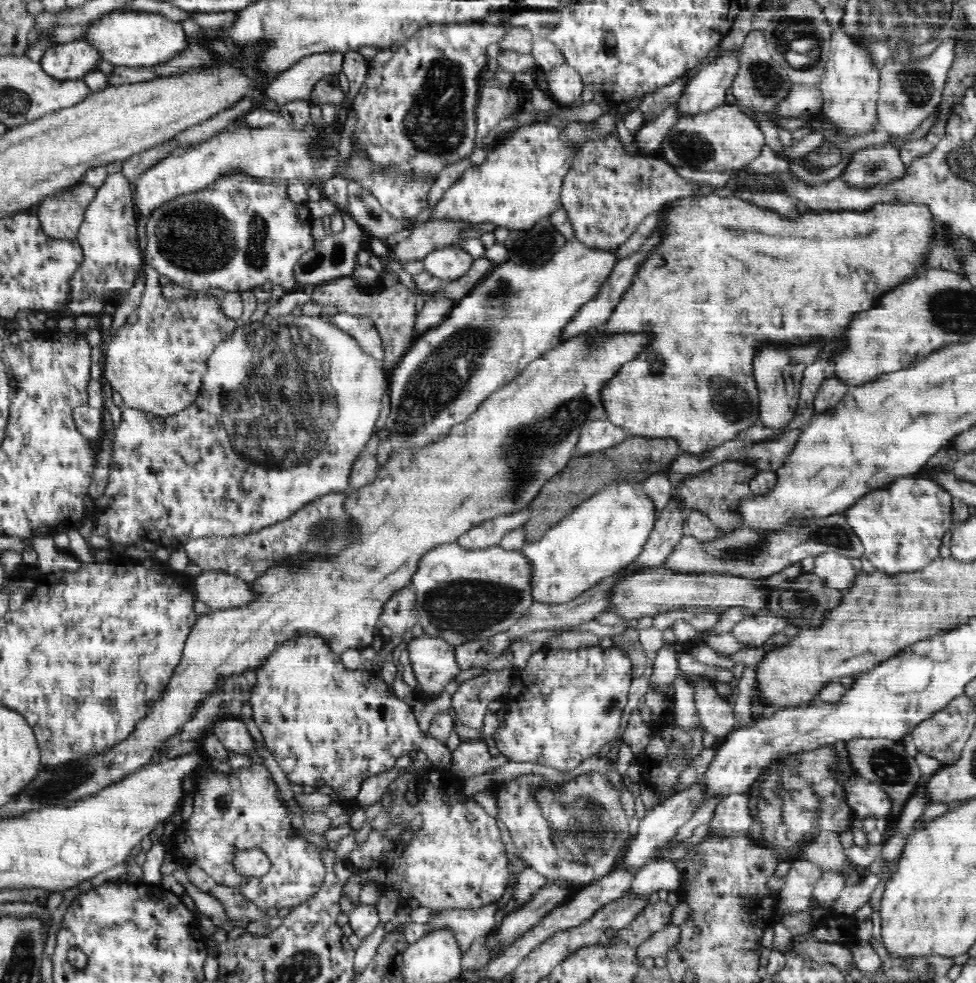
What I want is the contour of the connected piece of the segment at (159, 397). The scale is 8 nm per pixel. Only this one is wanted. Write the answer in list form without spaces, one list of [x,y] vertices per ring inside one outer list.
[[[148,264],[144,265],[144,292],[137,313],[138,320],[134,324],[124,323],[116,329],[110,344],[102,351],[103,380],[108,380],[112,389],[122,395],[126,407],[152,414],[155,418],[166,420],[177,412],[184,411],[195,402],[203,387],[203,376],[207,371],[208,359],[220,344],[228,342],[236,328],[246,325],[256,310],[258,299],[252,291],[240,292],[242,312],[239,317],[228,317],[222,309],[222,299],[210,295],[210,291],[198,292],[194,297],[186,295],[176,299],[168,299],[163,287],[158,282],[157,270]]]

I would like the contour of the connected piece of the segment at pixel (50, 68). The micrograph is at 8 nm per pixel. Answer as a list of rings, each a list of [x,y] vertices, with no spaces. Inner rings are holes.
[[[75,39],[72,42],[47,48],[39,60],[43,71],[56,80],[79,80],[91,70],[102,66],[102,51],[90,39]]]

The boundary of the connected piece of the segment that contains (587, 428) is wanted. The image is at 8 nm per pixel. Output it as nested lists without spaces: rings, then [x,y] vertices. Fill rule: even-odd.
[[[607,417],[602,420],[591,421],[586,423],[580,431],[574,456],[585,456],[612,448],[626,438],[628,438],[628,434],[625,434],[623,428],[618,428],[615,424],[612,424],[607,420]]]

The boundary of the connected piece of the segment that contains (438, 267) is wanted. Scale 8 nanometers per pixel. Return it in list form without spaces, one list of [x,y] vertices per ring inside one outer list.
[[[449,245],[434,249],[424,258],[424,268],[440,281],[453,281],[464,276],[472,266],[474,258],[461,248]]]

